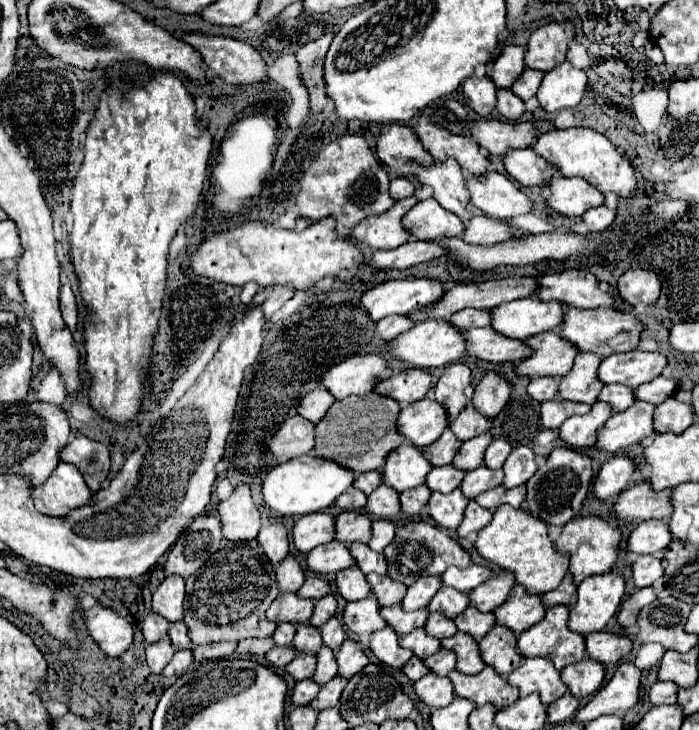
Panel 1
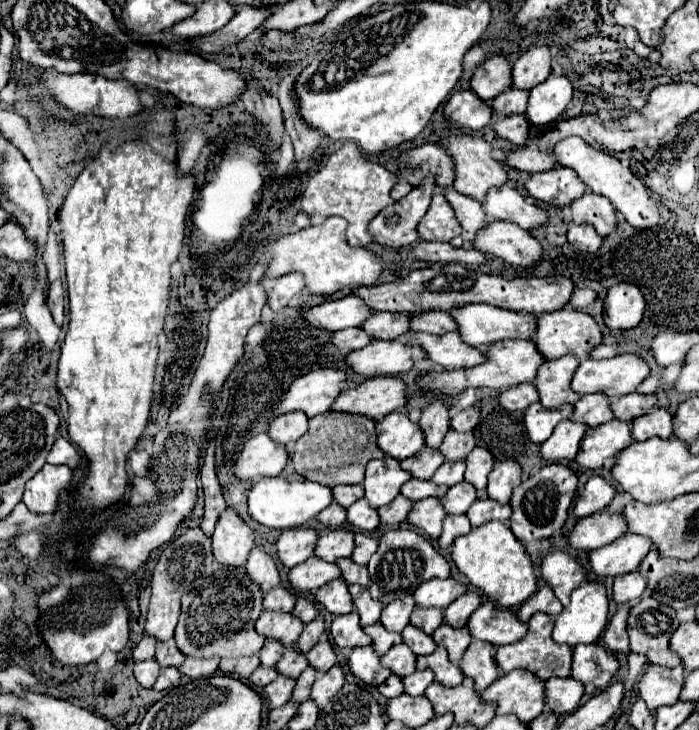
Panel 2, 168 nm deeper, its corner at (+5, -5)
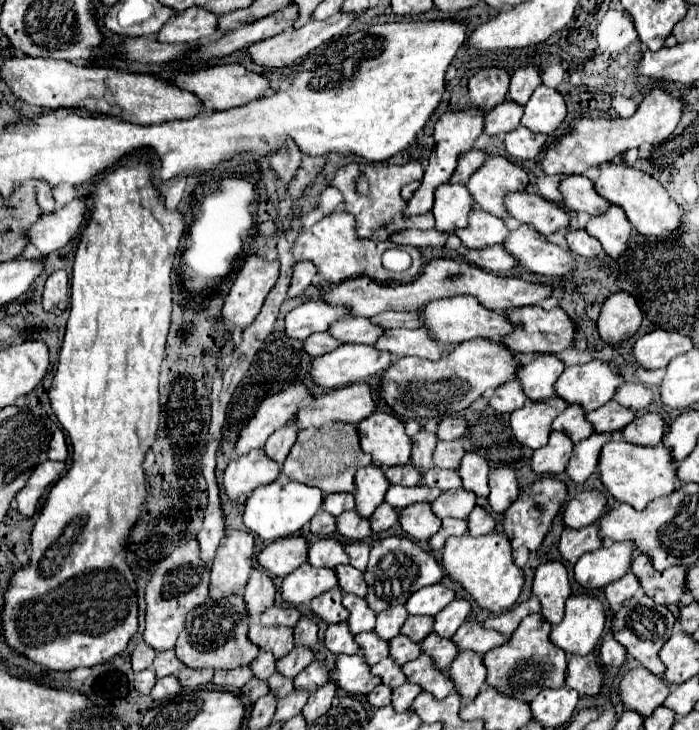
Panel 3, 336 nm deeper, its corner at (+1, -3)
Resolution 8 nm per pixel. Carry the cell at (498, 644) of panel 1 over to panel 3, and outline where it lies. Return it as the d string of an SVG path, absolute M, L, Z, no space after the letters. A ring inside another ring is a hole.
M462 650L450 666L448 676L464 700L474 700L486 682L486 666L482 656L474 650Z

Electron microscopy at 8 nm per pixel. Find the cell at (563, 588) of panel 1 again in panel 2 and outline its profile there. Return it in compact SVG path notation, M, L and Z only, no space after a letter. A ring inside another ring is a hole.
M542 586L534 596L530 596L530 600L526 600L516 616L520 622L528 622L532 614L536 612L546 612L546 614L560 614L562 612L562 604L556 600L554 592L548 586Z

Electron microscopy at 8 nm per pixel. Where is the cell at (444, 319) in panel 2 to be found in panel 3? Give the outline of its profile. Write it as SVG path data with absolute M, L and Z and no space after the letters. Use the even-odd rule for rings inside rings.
M382 312L374 316L374 322L382 322L386 328L420 328L420 312Z

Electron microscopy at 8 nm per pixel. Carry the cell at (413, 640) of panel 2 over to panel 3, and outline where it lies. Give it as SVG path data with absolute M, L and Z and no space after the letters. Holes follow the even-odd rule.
M398 634L396 638L390 640L390 656L392 656L398 664L406 664L406 662L418 658L420 654L422 654L420 644L414 642L414 640L410 640L410 638L404 636L404 634Z

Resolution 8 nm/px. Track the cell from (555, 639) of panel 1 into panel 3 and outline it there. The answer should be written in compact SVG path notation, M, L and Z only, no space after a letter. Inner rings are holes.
M542 614L526 616L520 622L518 630L512 634L510 642L484 654L484 664L488 668L486 682L490 686L498 688L500 692L522 698L522 700L534 700L534 696L540 692L542 686L560 688L566 680L568 656L562 648L558 648L550 642L550 630L552 630L552 626L542 618ZM538 678L542 678L542 680L534 684L534 680L538 680Z

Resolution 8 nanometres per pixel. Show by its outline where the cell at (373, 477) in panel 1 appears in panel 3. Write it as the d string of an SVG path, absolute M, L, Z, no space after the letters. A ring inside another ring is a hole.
M334 492L334 494L328 494L326 496L326 502L322 504L322 508L334 516L340 516L342 512L346 510L352 510L356 506L356 500L354 500L354 494L350 492Z

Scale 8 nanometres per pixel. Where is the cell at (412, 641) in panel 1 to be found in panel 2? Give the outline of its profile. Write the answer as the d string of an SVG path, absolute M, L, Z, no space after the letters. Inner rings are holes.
M398 644L394 648L390 648L390 652L386 652L386 656L380 658L384 668L388 668L392 674L404 678L410 676L416 670L416 656L410 652L410 648L406 644Z

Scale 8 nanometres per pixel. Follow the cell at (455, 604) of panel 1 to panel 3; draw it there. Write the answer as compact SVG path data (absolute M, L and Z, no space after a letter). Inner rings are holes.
M408 616L406 624L402 626L402 634L414 638L414 642L422 642L434 628L432 616Z

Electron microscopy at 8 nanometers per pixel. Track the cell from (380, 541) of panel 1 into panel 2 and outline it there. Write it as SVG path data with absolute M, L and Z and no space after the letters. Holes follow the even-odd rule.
M358 532L354 536L354 552L352 552L352 560L358 562L358 564L368 564L370 556L374 554L374 550L378 548L378 538L376 536L370 536L370 534L362 534Z

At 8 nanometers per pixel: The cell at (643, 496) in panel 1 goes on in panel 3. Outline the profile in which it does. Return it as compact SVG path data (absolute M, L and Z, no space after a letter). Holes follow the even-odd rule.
M590 524L586 528L566 528L562 532L562 538L560 538L560 544L558 544L558 550L562 552L562 556L576 564L578 558L586 552L592 552L592 550L598 550L602 546L602 538L600 538L600 528L598 524Z

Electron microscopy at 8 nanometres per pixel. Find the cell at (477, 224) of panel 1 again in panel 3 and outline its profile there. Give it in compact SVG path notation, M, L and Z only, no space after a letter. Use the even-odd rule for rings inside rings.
M528 224L510 230L502 244L520 266L544 276L564 276L574 270L574 258L568 250L548 242L540 232Z

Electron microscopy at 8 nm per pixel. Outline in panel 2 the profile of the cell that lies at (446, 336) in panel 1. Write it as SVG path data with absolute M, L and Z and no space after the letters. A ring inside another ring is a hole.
M372 340L366 348L352 350L346 354L344 362L360 376L396 376L400 372L408 372L414 362L424 360L426 354L422 348L406 346L402 340Z

